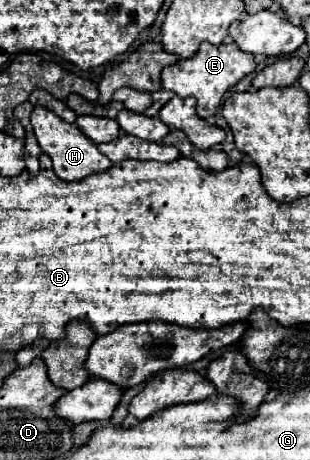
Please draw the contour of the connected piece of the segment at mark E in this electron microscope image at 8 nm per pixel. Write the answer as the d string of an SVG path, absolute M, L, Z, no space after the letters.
M201 43L199 51L191 59L181 59L175 65L169 65L161 71L163 87L177 93L179 97L195 97L197 99L197 115L207 119L217 113L223 103L223 95L229 87L233 87L247 73L255 71L255 59L251 53L241 51L235 43Z

